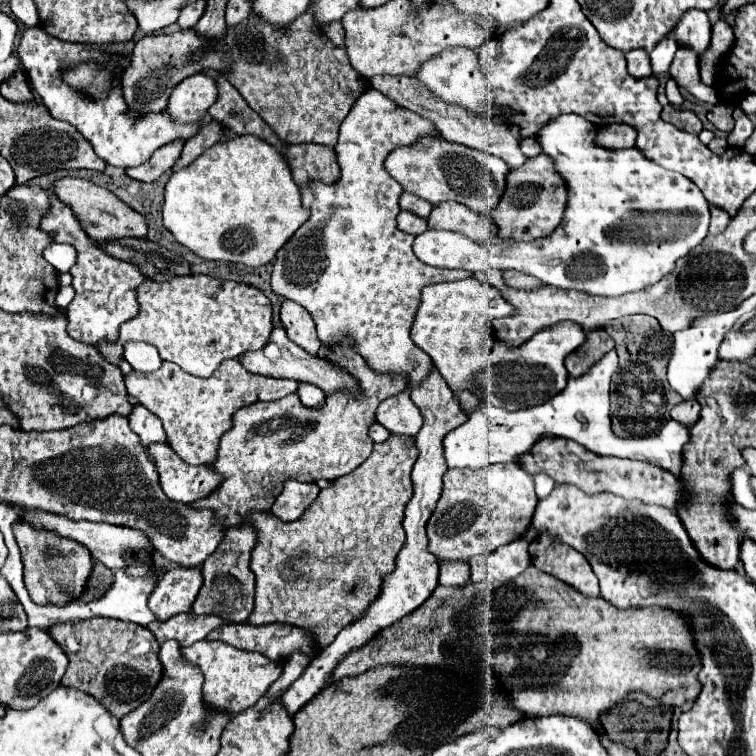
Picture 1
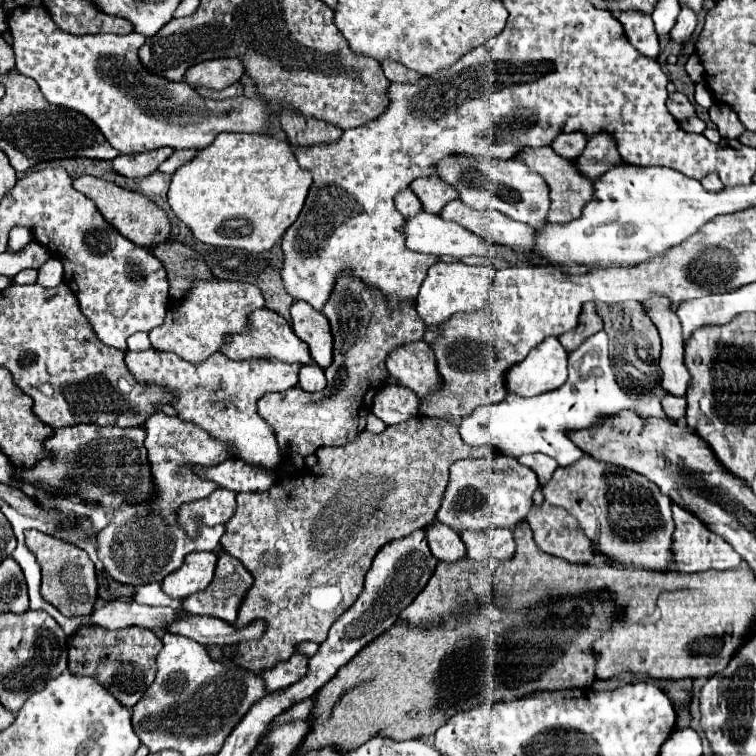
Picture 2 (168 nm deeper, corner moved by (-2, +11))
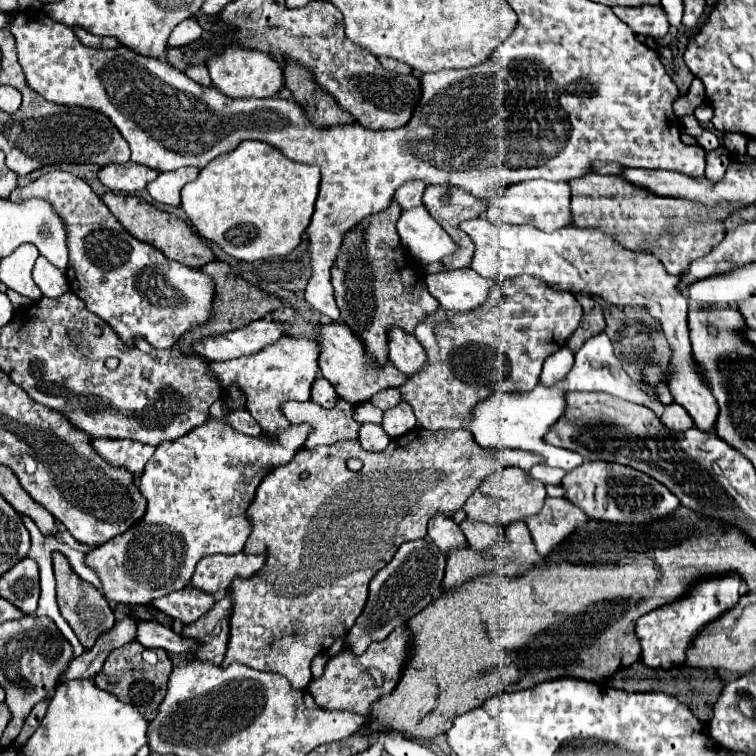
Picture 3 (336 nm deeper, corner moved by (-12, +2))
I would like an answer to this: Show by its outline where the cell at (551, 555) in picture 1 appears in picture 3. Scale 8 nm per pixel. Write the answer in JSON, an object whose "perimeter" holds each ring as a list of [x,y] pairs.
{"perimeter":[[[546,498],[542,510],[524,522],[538,554],[546,556],[582,522],[586,522],[586,514],[578,506],[572,506],[566,498]]]}

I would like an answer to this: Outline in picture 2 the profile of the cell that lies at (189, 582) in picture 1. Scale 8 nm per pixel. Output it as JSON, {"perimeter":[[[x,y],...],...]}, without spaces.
{"perimeter":[[[190,553],[184,559],[184,565],[170,573],[162,581],[162,591],[172,599],[186,599],[192,593],[198,593],[208,587],[216,567],[216,553]]]}

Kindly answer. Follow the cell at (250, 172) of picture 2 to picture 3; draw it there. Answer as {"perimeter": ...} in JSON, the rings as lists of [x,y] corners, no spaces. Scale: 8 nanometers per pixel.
{"perimeter":[[[242,142],[236,150],[232,150],[232,154],[214,158],[204,170],[200,170],[194,182],[182,188],[182,210],[194,230],[202,238],[218,244],[226,254],[244,262],[266,260],[272,256],[290,254],[302,242],[304,230],[308,228],[314,212],[320,181],[321,170],[316,164],[294,162],[266,142]]]}

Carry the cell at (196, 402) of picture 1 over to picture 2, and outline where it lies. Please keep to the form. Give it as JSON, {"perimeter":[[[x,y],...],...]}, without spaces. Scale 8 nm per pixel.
{"perimeter":[[[148,349],[148,351],[126,351],[126,365],[130,369],[130,373],[134,375],[134,379],[142,385],[160,385],[164,389],[170,389],[170,393],[174,393],[174,399],[170,401],[170,405],[176,409],[178,417],[182,421],[190,421],[194,425],[198,425],[200,429],[208,431],[214,439],[226,443],[230,457],[242,459],[250,465],[262,465],[264,469],[274,469],[280,461],[278,455],[278,445],[276,445],[276,437],[272,433],[272,429],[266,425],[266,421],[262,421],[262,417],[256,411],[256,401],[270,391],[286,391],[290,387],[294,387],[298,383],[298,369],[300,365],[288,365],[288,363],[280,363],[280,361],[232,361],[228,359],[224,353],[214,353],[214,357],[210,357],[210,361],[204,361],[202,365],[190,365],[188,361],[180,359],[174,353],[168,351],[158,351],[158,349]]]}

